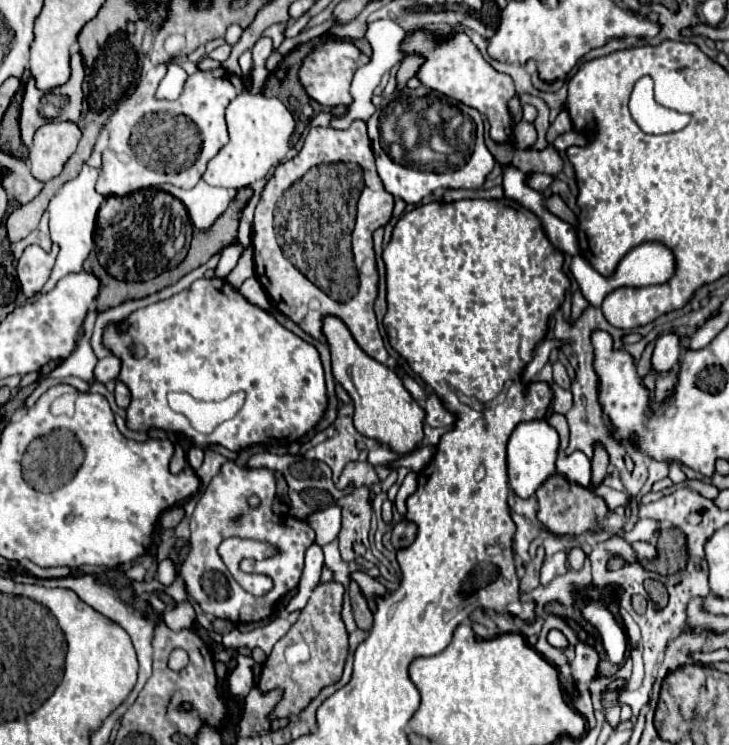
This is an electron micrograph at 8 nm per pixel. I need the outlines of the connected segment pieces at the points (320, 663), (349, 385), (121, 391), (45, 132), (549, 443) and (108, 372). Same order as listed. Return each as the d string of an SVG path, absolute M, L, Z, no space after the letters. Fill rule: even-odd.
M321 582L315 586L315 590L311 592L311 598L307 602L307 606L301 610L299 620L295 622L295 626L275 644L273 652L269 654L263 672L261 672L261 680L259 680L259 690L263 694L271 692L271 690L281 690L283 688L283 696L281 700L275 704L273 712L269 714L269 720L277 720L277 718L287 718L293 714L299 714L301 710L305 710L309 706L309 702L325 688L335 684L341 674L343 674L343 664L347 660L347 652L349 652L349 634L345 630L345 624L341 620L341 606L343 606L343 592L345 588L337 582ZM297 642L305 642L311 648L311 658L303 664L297 666L289 666L285 662L285 648Z
M323 316L323 336L327 340L327 346L331 350L333 360L333 376L335 380L347 390L355 404L355 428L367 438L379 440L387 446L391 446L399 454L409 454L413 448L423 440L423 420L425 410L417 404L417 400L409 394L409 390L403 386L401 376L387 368L385 364L373 360L367 356L355 338L351 336L345 322L337 316Z
M117 382L117 388L115 388L115 402L117 402L117 406L121 406L121 408L127 408L129 402L131 402L129 388L127 388L123 382Z
M61 122L41 126L35 132L35 140L27 158L31 174L41 182L59 176L65 162L75 152L77 142L79 142L77 124Z
M531 420L531 422L521 422L513 430L509 444L507 444L507 466L509 466L509 488L521 496L529 498L547 476L555 474L555 458L559 450L559 434L549 422L543 420Z
M109 354L107 358L101 358L95 366L95 380L107 384L109 380L115 380L121 370L121 360L115 354Z

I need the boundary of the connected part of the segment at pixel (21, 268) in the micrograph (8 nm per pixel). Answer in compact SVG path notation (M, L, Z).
M41 246L25 248L17 264L17 276L21 282L21 290L27 298L33 298L43 288L43 284L49 280L53 264L55 256L51 252L45 252Z

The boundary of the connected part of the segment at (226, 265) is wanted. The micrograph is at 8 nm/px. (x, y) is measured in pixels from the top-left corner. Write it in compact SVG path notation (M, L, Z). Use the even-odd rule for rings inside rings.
M231 244L231 248L225 248L225 250L221 252L219 264L217 264L217 268L215 268L215 278L225 280L225 278L227 278L227 274L235 268L235 264L237 264L237 260L239 260L241 252L243 252L241 244Z

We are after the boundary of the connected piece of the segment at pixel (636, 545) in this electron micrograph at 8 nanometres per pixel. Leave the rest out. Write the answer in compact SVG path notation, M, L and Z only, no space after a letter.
M631 542L631 548L637 552L639 561L652 560L657 555L657 550L649 542Z

